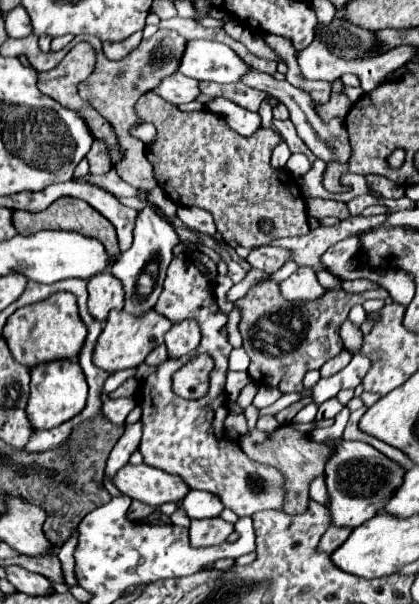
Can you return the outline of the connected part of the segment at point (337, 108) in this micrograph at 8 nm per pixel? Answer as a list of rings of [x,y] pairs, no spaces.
[[[340,79],[334,81],[334,89],[338,89],[338,92],[334,90],[330,99],[330,108],[318,108],[320,106],[315,105],[315,111],[324,122],[336,117],[345,118],[353,106],[348,97],[342,93],[343,83]]]

